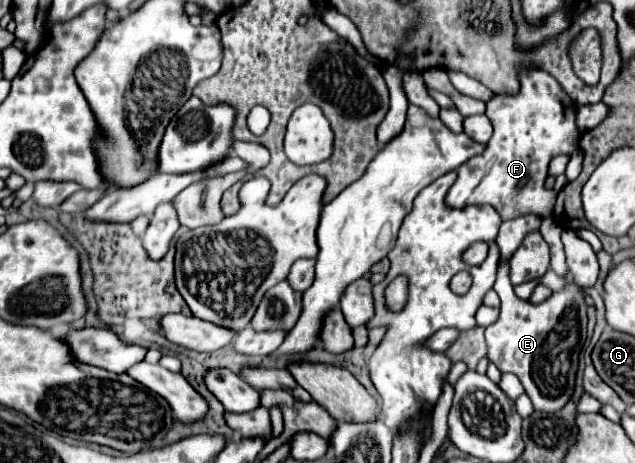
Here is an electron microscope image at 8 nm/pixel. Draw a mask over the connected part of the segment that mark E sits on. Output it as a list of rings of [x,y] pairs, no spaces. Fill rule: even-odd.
[[[509,262],[499,264],[495,292],[501,298],[499,320],[485,328],[489,346],[489,360],[501,370],[515,374],[535,410],[557,412],[573,396],[575,374],[579,368],[579,352],[587,336],[587,308],[581,290],[569,282],[567,290],[553,294],[541,304],[519,302],[513,288],[509,288]]]

